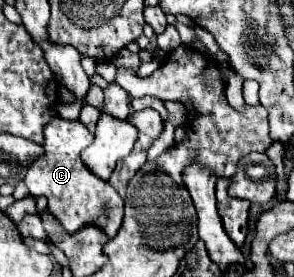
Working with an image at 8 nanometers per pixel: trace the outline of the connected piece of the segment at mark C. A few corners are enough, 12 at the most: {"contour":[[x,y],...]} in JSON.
{"contour":[[81,121],[45,125],[45,157],[25,185],[77,233],[115,237],[123,199],[79,159]]}

